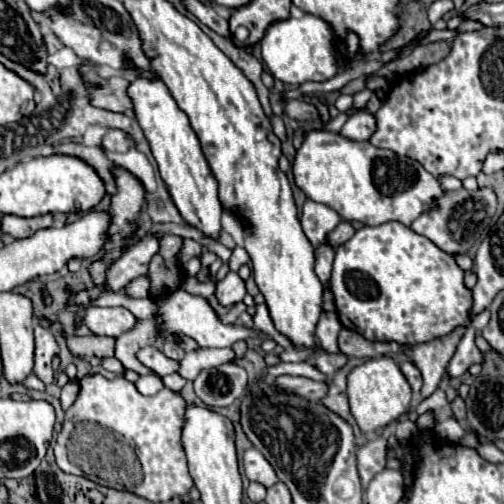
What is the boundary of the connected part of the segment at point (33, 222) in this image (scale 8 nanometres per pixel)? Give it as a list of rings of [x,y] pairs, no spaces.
[[[52,214],[36,216],[36,218],[16,218],[16,216],[4,216],[2,218],[2,232],[10,234],[12,238],[30,238],[36,230],[52,228]]]

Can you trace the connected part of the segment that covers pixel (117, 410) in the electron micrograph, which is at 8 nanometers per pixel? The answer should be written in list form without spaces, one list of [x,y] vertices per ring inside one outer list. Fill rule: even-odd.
[[[86,376],[80,380],[78,400],[66,410],[62,432],[56,438],[56,464],[76,476],[84,476],[100,486],[128,490],[150,502],[168,502],[188,494],[194,486],[182,442],[184,398],[168,388],[156,396],[142,396],[124,376],[106,380]]]

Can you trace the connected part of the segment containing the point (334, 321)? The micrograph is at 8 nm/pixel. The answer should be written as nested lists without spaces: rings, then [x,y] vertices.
[[[322,312],[320,322],[316,326],[316,338],[320,342],[320,348],[330,352],[330,354],[338,354],[338,332],[340,332],[342,324],[336,316],[336,312]]]

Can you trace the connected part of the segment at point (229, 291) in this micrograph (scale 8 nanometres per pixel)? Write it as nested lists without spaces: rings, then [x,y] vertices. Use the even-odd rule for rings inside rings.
[[[230,272],[222,282],[216,284],[216,298],[224,308],[230,308],[230,306],[242,302],[244,294],[246,294],[244,280],[236,272]]]

